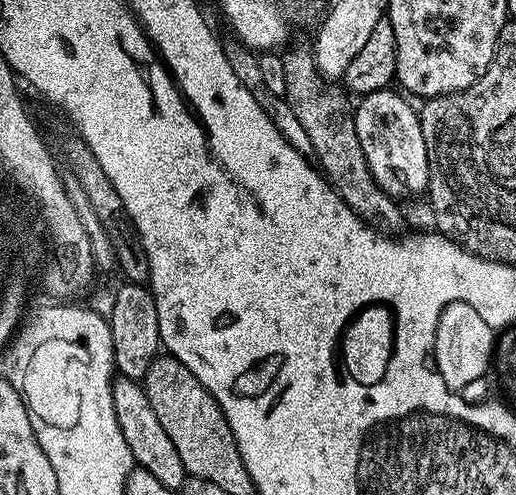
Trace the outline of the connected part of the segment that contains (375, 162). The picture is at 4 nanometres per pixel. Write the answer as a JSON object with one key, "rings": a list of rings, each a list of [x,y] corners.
{"rings":[[[391,90],[370,91],[358,100],[359,104],[356,105],[355,109],[353,108],[357,138],[361,143],[361,148],[365,151],[371,174],[375,176],[376,180],[383,181],[383,179],[393,178],[394,175],[400,175],[407,182],[407,187],[411,193],[419,193],[415,191],[421,190],[426,185],[427,179],[429,180],[429,164],[426,159],[419,116],[416,108],[414,106],[411,108],[406,103],[408,100],[398,90],[395,90],[396,92]]]}

